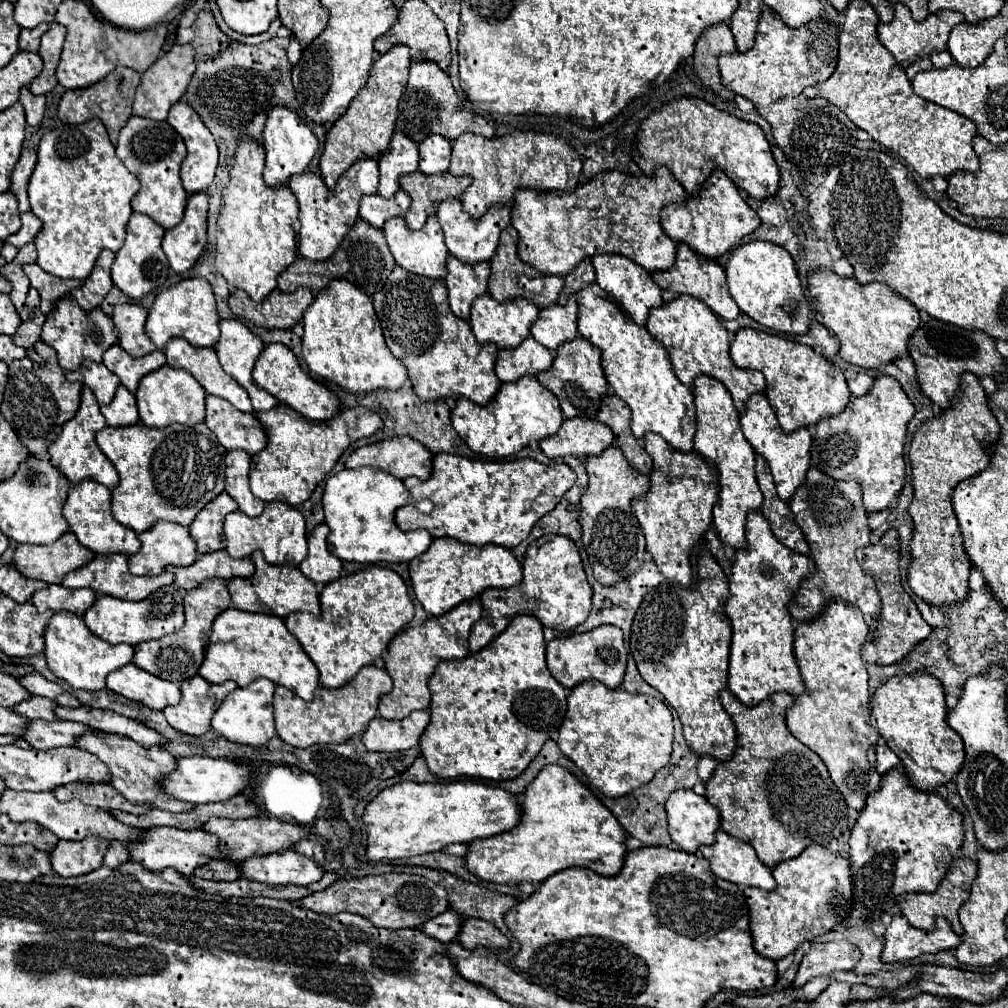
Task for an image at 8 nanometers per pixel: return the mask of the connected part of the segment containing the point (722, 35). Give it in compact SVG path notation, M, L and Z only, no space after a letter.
M716 24L708 28L696 42L694 52L694 70L704 86L708 86L712 92L720 94L724 100L734 100L734 94L728 94L728 88L720 82L720 70L718 70L718 58L722 54L732 54L736 50L734 36L726 24Z

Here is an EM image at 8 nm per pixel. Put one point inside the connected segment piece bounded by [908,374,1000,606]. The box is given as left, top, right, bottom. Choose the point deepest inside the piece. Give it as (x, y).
(958, 444)

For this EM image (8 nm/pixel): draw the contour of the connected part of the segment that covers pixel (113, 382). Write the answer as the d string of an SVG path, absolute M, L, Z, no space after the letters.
M86 360L80 370L66 372L66 378L70 382L80 382L80 384L92 388L100 406L108 404L120 386L120 380L104 364L96 364L90 360Z

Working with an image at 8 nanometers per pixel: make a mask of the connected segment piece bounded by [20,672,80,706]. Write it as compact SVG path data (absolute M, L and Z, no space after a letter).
M30 672L28 676L22 676L20 678L20 684L24 684L24 688L30 692L30 694L36 694L36 696L44 696L44 698L50 698L52 702L60 704L60 706L80 706L80 702L68 694L66 690L62 690L56 682L50 682L46 680L42 674L38 672Z

